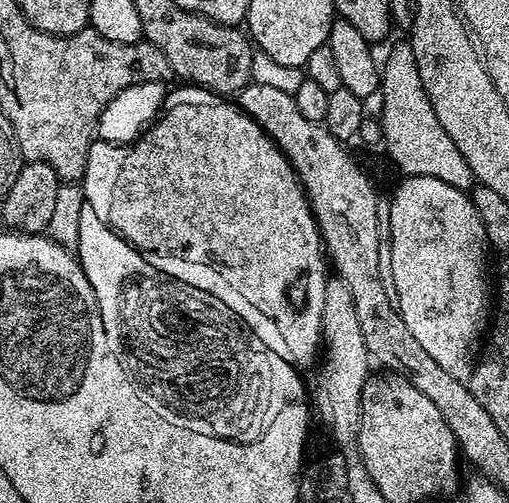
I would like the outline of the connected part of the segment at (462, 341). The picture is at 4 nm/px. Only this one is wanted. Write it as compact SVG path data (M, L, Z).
M408 175L400 178L400 183L396 185L395 192L391 195L391 204L385 207L385 231L391 234L391 269L389 265L389 283L393 288L393 299L397 304L400 317L409 325L409 333L413 333L413 338L445 369L445 373L450 373L453 377L464 381L470 380L471 370L475 368L477 356L481 351L481 344L485 339L485 332L489 327L489 316L493 311L493 287L487 284L487 255L489 259L489 244L485 225L473 205L470 194L462 187L445 185L445 181L437 181L437 177L421 177L420 175Z

